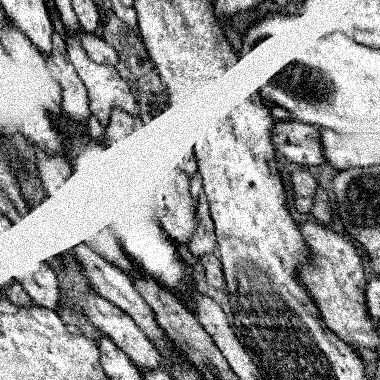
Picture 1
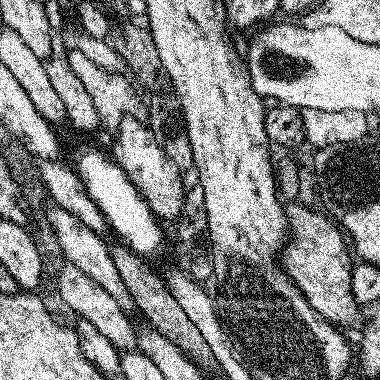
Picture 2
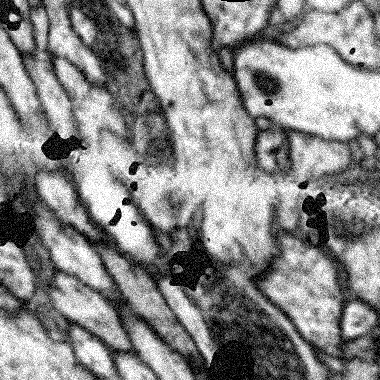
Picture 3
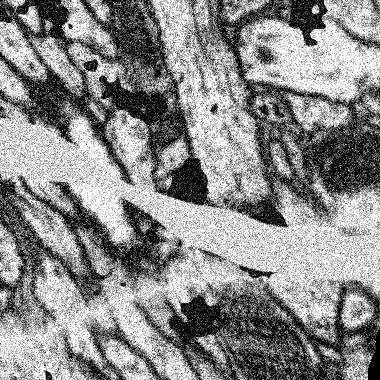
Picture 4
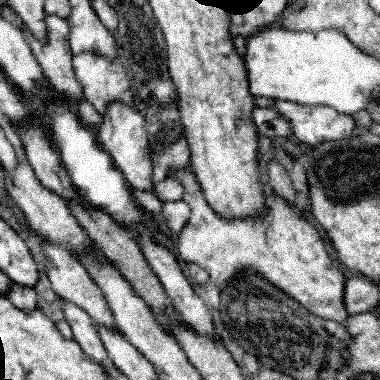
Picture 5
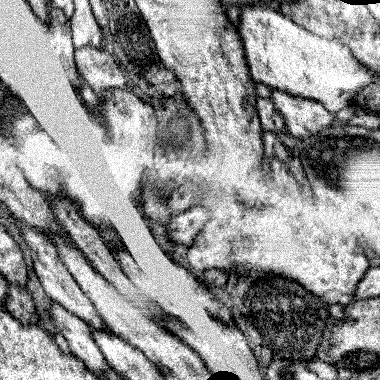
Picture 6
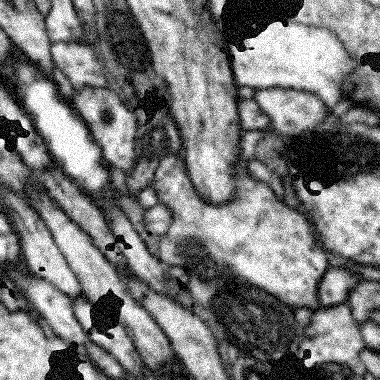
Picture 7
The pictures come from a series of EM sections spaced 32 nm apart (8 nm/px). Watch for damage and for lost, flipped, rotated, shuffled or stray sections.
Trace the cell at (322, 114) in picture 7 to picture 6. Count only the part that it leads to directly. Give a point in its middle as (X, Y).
(302, 118)

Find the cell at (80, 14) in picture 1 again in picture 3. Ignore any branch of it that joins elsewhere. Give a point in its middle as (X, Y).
(82, 26)

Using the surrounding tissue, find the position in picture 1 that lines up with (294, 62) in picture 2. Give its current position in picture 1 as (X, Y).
(303, 72)

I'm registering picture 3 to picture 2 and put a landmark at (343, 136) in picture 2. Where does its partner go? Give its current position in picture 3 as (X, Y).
(330, 168)

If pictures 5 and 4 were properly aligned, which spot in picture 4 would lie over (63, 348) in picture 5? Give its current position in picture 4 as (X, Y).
(47, 349)

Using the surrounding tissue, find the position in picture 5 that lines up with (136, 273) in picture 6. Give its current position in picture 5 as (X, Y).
(149, 246)

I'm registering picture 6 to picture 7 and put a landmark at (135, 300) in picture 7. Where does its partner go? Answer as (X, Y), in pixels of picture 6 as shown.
(151, 323)

